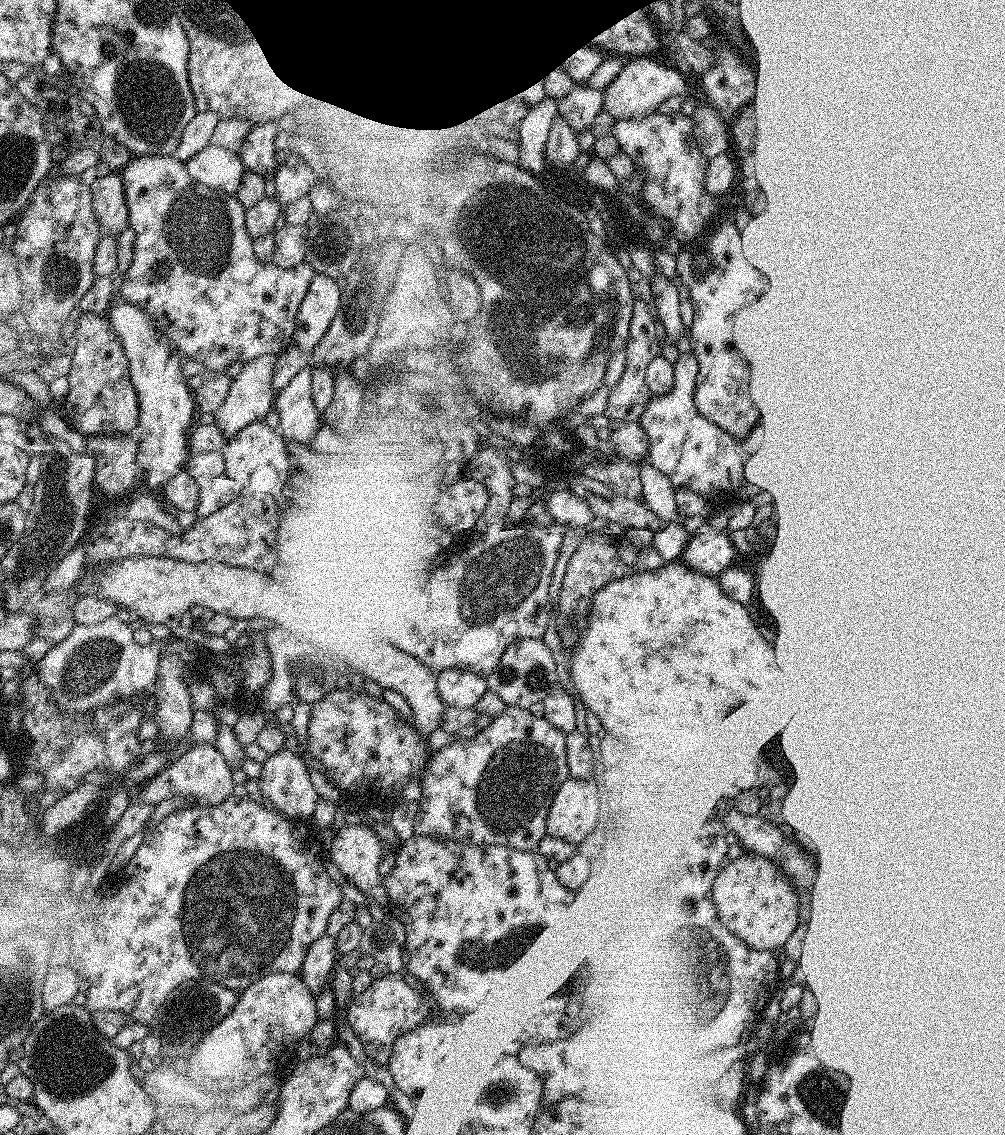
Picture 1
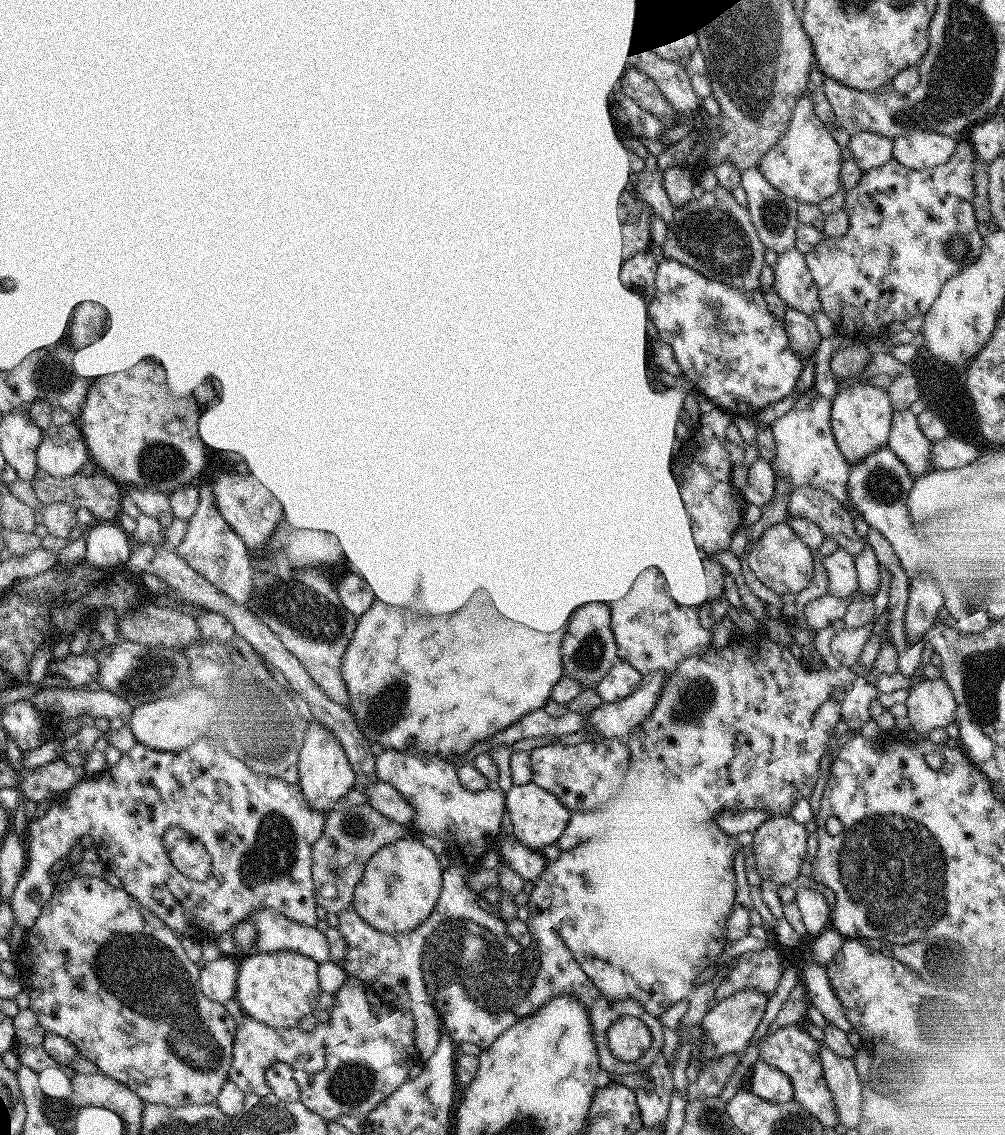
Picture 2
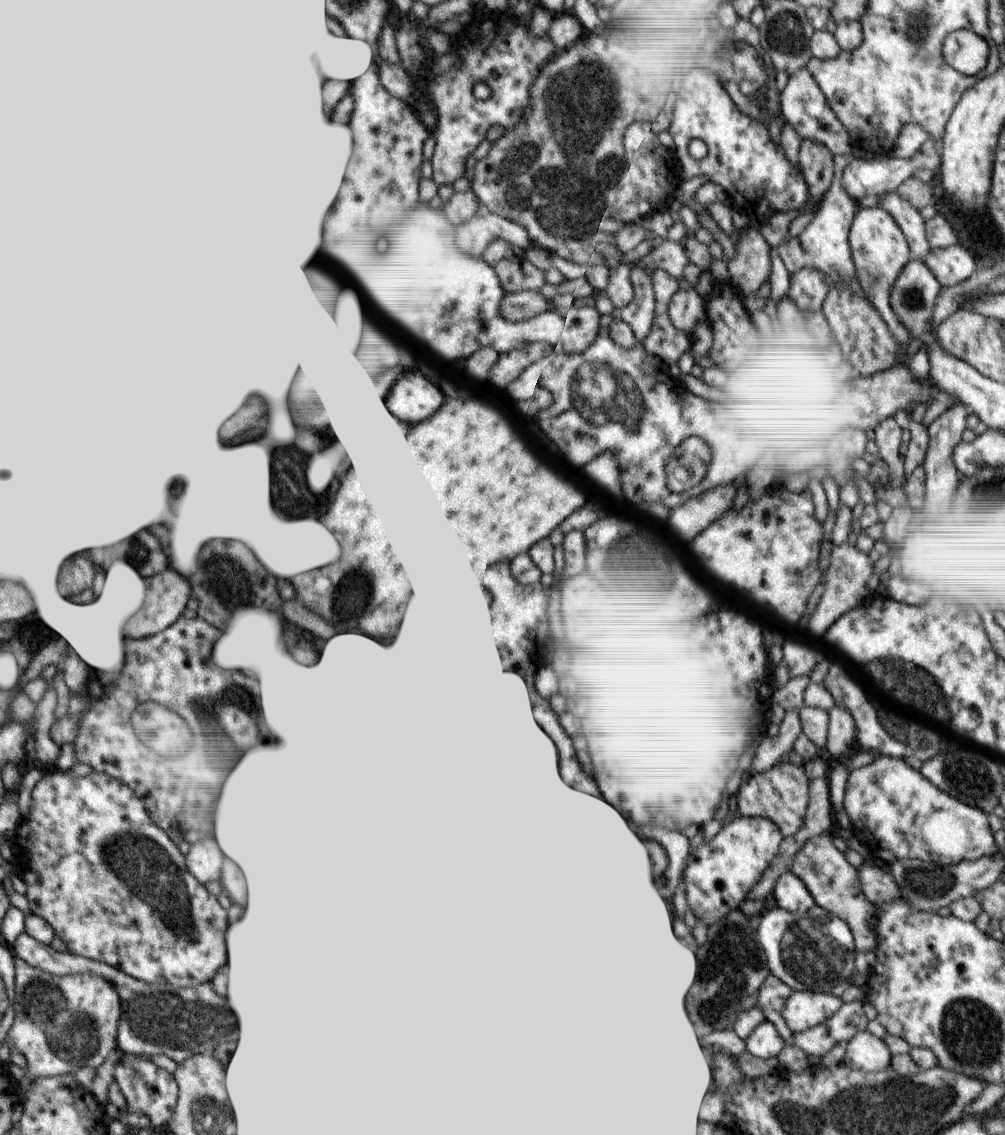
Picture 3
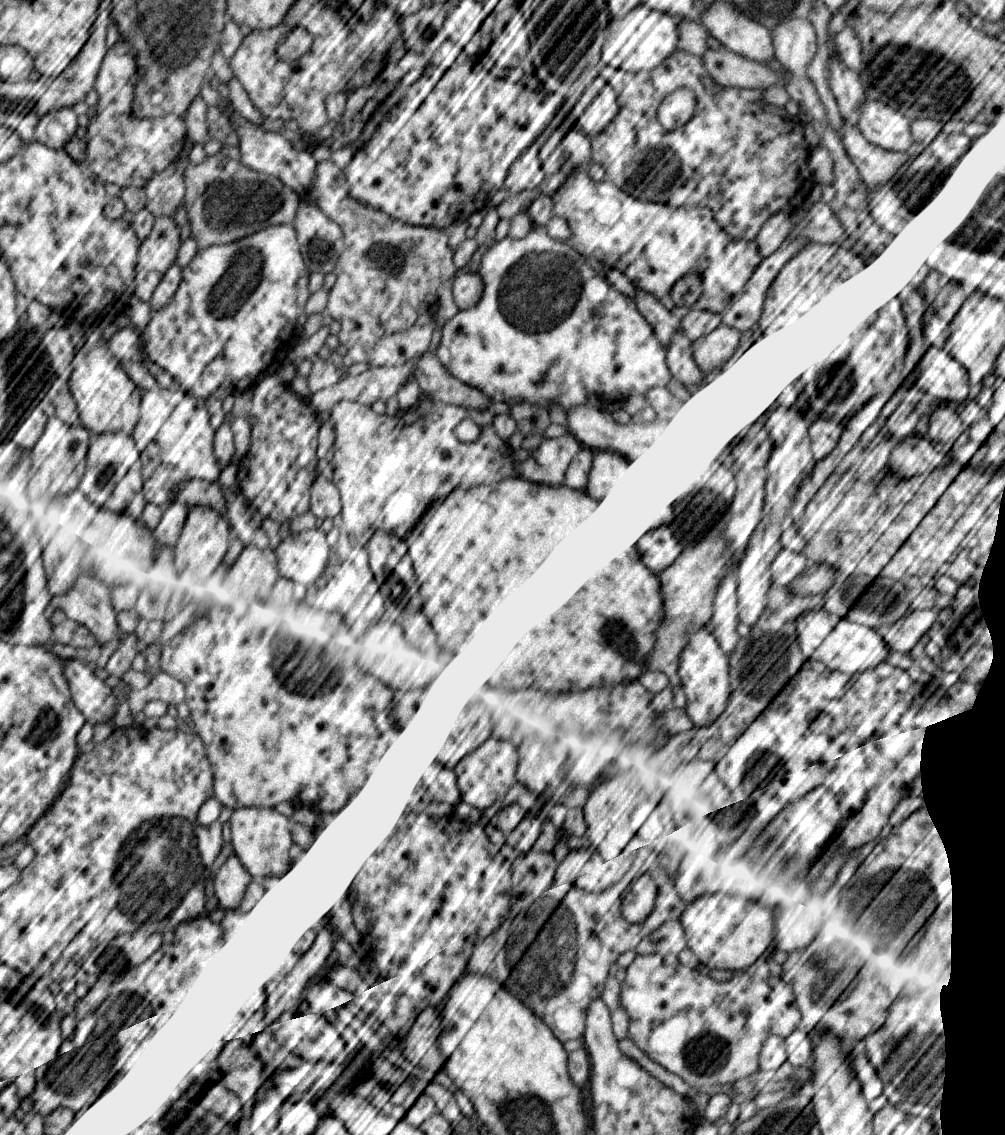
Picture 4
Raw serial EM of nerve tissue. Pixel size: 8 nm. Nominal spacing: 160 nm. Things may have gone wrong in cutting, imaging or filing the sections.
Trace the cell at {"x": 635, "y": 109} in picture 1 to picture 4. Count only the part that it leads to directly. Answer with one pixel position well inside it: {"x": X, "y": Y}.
{"x": 508, "y": 46}

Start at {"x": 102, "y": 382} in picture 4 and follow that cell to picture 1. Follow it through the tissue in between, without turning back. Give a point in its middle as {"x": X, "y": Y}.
{"x": 255, "y": 461}

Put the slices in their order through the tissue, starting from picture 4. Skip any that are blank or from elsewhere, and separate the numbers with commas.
4, 2, 3, 1

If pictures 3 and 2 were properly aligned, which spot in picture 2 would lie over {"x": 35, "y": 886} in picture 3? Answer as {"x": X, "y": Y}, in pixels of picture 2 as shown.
{"x": 53, "y": 998}

